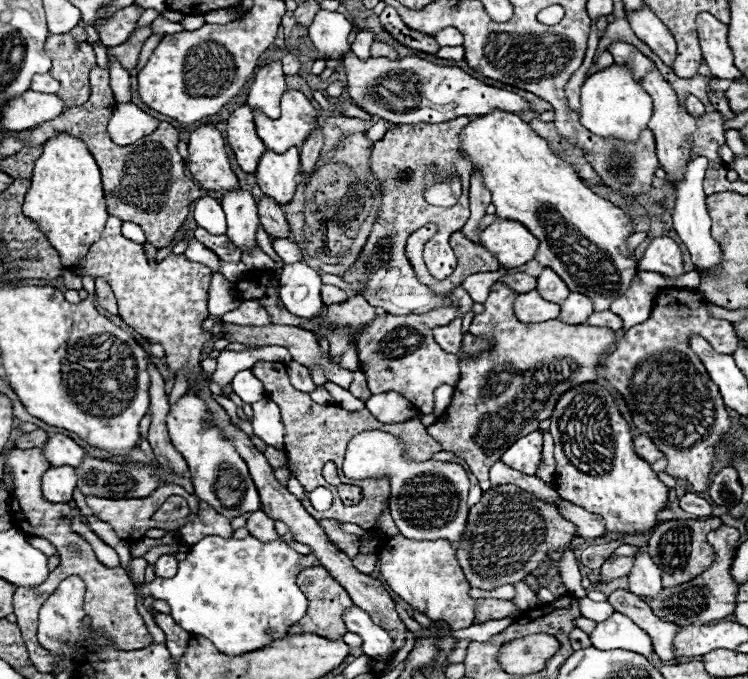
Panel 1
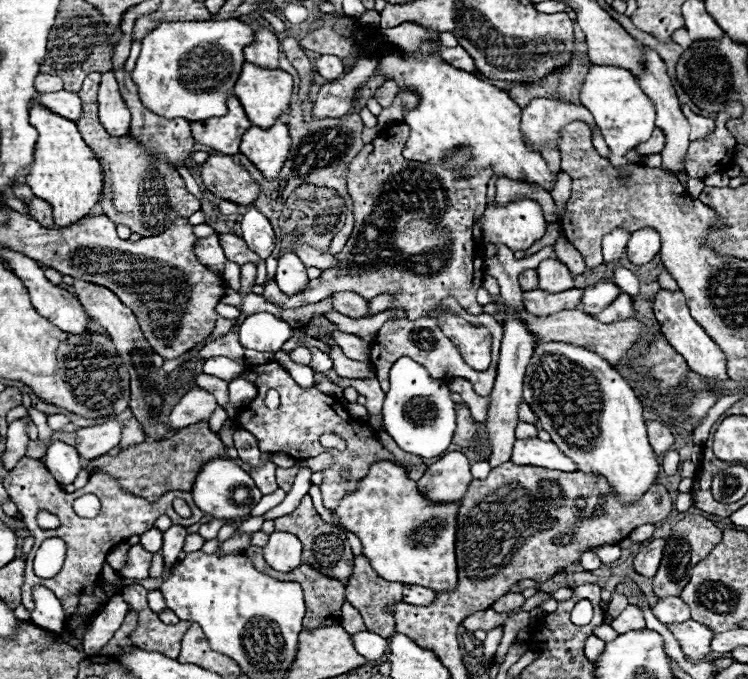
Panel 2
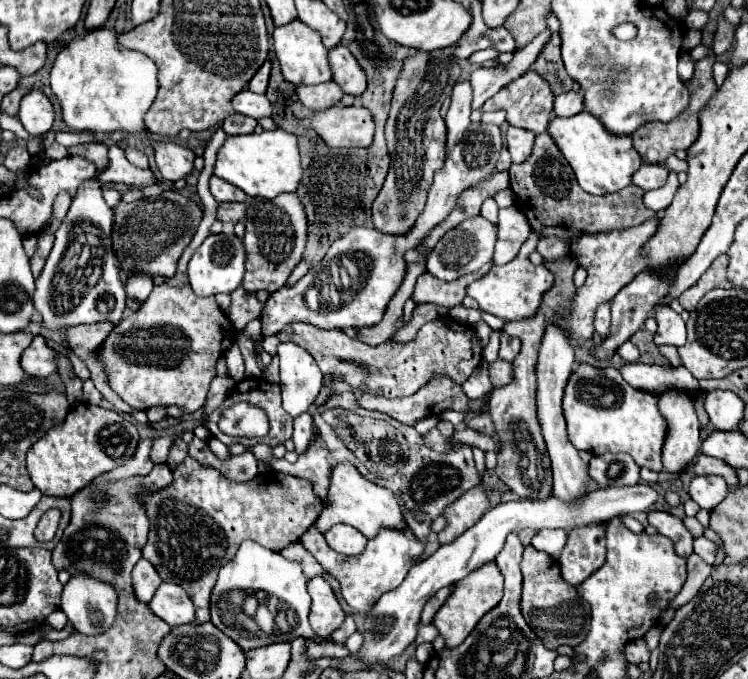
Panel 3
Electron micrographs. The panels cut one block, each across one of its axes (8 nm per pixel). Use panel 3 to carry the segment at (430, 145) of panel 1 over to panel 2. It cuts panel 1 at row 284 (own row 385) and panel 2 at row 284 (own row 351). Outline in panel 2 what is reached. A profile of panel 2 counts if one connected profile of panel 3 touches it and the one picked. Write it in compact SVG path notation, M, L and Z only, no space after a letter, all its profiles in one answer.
M390 124L386 126L376 140L366 144L360 154L348 166L348 192L352 196L352 210L354 210L354 230L338 254L340 264L336 268L328 268L320 274L320 278L310 280L308 288L288 296L280 292L274 280L268 280L264 286L264 298L270 302L278 302L286 308L298 308L306 304L320 302L326 296L336 292L352 290L364 298L374 298L376 294L396 292L392 306L404 306L410 320L418 320L434 310L442 300L456 298L456 302L468 314L482 314L482 306L476 302L476 290L482 286L484 280L484 264L474 264L482 258L482 248L476 248L474 228L478 216L486 208L486 184L494 174L492 168L480 170L476 176L458 178L456 164L460 163L460 156L446 160L443 164L428 162L412 162L402 156L402 148L408 140L408 126L406 124Z

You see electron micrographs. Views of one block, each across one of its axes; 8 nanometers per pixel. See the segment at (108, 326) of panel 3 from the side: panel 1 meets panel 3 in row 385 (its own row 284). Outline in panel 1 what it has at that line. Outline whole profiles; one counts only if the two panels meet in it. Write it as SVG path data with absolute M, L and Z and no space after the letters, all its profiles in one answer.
M96 278L96 302L106 310L110 312L112 316L118 316L118 304L116 304L116 298L112 294L112 288L108 286L108 282L104 278Z

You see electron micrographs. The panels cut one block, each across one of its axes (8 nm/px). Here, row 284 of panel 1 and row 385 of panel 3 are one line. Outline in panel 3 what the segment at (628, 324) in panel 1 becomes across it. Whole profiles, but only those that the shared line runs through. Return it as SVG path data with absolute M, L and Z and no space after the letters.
M624 364L618 368L622 378L636 390L646 390L646 392L664 392L668 388L678 388L686 390L688 394L698 394L700 386L698 380L684 368L664 368L656 364Z

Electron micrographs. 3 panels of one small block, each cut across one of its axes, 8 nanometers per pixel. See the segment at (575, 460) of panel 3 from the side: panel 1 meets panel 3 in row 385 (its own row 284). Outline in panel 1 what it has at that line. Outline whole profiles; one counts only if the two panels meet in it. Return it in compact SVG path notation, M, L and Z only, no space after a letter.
M544 268L542 274L538 276L536 290L542 298L548 298L550 302L556 302L556 304L560 304L570 294L568 286L564 286L564 280L554 270L548 270L548 268Z

